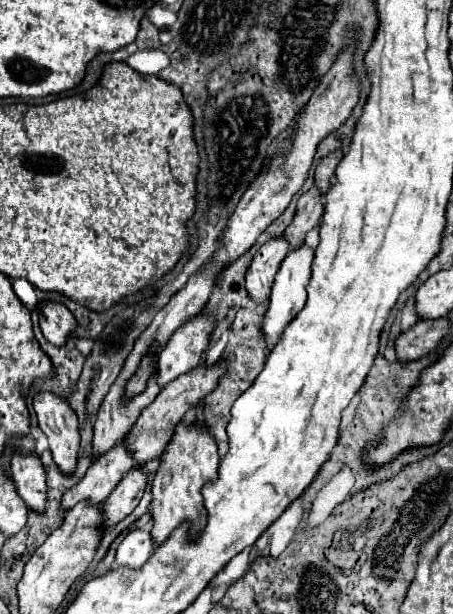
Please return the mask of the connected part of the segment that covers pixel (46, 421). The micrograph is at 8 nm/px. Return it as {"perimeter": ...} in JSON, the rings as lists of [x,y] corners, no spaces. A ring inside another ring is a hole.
{"perimeter":[[[39,393],[33,401],[39,427],[49,439],[49,449],[63,475],[73,475],[79,457],[77,415],[69,403],[53,393]]]}

